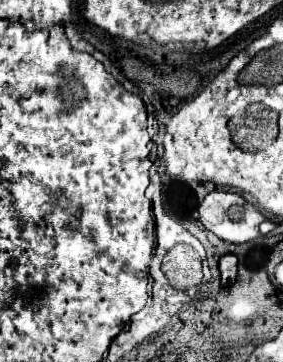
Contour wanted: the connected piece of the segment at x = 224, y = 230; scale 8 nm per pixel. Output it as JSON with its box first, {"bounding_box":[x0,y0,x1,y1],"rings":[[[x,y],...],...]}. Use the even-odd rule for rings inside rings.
{"bounding_box":[199,190,265,244],"rings":[[[215,190],[207,194],[201,202],[199,220],[209,232],[219,236],[221,240],[243,244],[261,236],[259,222],[265,220],[265,216],[255,210],[253,204],[245,202],[243,196],[235,192]],[[233,210],[239,210],[239,214],[243,216],[237,218],[239,214],[233,214]]]}

